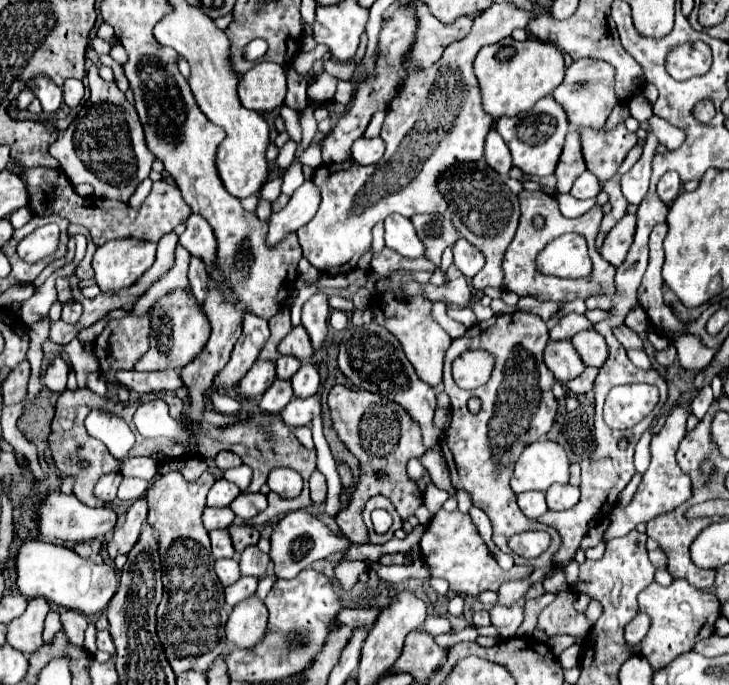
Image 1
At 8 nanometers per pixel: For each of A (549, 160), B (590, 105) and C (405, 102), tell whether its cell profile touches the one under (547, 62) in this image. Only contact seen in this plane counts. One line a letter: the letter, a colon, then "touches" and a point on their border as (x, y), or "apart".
A: touches (515, 115)
B: touches (560, 82)
C: touches (477, 79)

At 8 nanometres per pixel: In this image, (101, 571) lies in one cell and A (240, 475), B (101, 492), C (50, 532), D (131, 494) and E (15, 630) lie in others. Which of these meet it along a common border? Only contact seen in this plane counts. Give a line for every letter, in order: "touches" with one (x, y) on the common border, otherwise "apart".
A: apart
B: apart
C: touches (54, 542)
D: apart
E: touches (39, 596)

